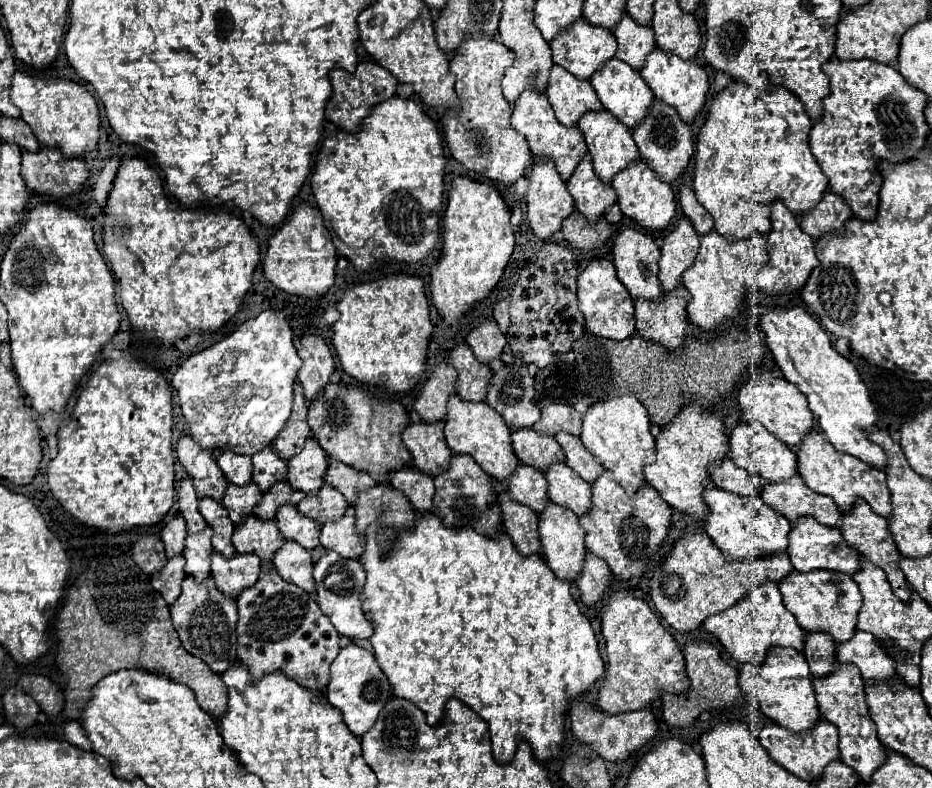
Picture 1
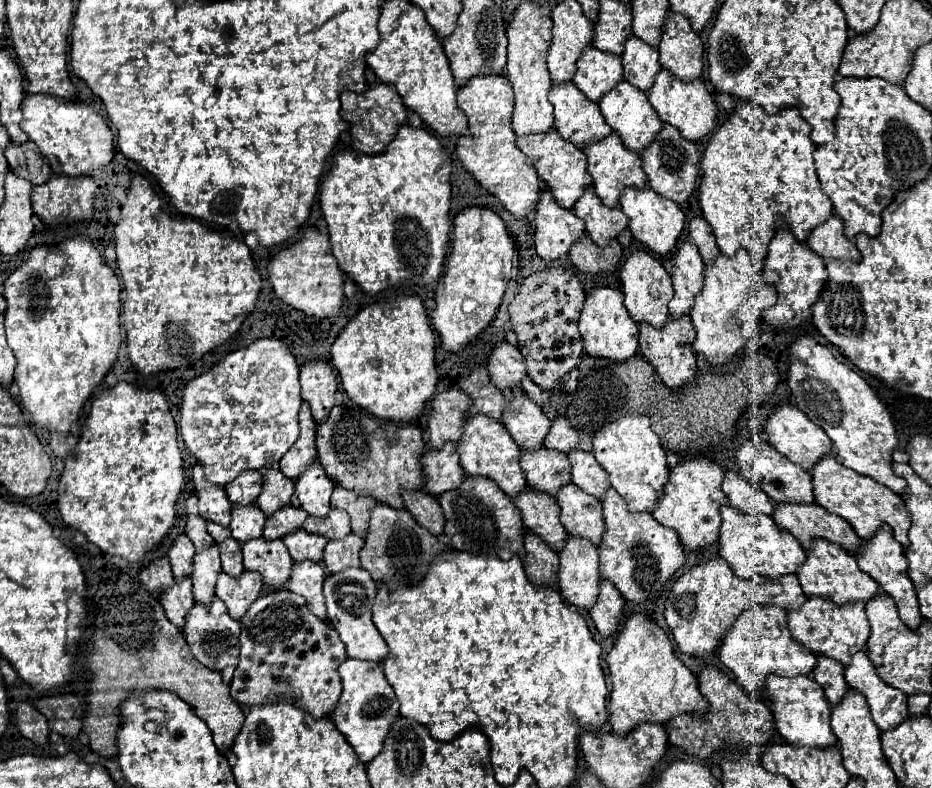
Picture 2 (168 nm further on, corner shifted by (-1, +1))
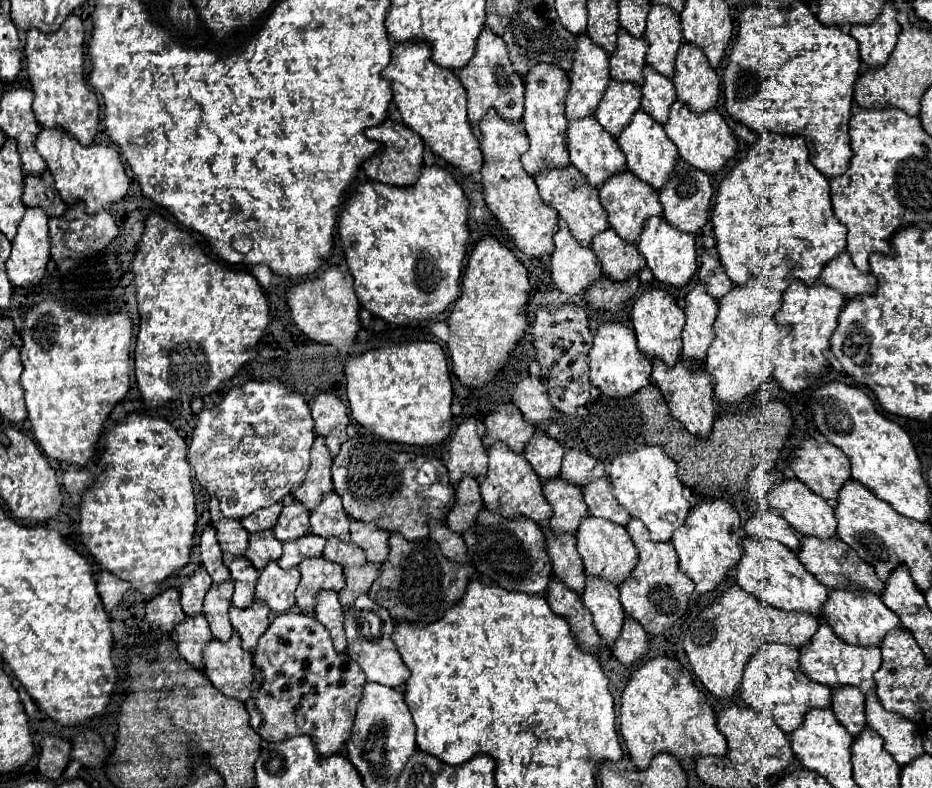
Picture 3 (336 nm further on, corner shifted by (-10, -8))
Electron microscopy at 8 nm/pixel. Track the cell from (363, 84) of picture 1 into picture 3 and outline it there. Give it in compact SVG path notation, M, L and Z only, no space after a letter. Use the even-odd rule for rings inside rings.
M384 119L380 125L368 127L366 137L380 143L378 153L364 161L364 171L366 171L368 179L388 183L388 185L390 183L392 185L412 185L412 181L416 181L420 165L422 165L422 151L424 151L424 141L422 141L422 137L418 133L414 133L404 123Z

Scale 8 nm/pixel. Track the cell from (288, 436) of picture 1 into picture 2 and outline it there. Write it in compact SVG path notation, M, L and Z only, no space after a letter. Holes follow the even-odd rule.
M307 404L301 406L299 426L301 426L299 440L291 446L291 450L279 462L279 470L283 472L283 476L289 476L289 480L297 480L299 474L303 474L307 466L311 466L311 460L317 460L317 448L315 448L317 422L313 420Z

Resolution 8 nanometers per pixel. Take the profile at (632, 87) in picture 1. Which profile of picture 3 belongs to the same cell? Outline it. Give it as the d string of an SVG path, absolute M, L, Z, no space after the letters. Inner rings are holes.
M638 109L634 113L634 117L630 119L630 123L620 131L618 135L618 145L620 149L624 151L626 155L626 165L628 169L642 181L650 183L654 189L660 189L668 177L670 177L670 171L678 159L676 155L676 145L672 145L672 141L668 141L668 135L664 133L662 125L658 121L654 121L652 117L648 117L646 111Z

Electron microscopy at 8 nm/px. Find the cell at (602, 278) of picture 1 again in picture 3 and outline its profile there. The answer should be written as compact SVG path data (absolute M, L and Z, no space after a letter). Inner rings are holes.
M606 321L598 327L588 355L590 381L608 397L626 397L650 383L652 361L638 349L636 335L620 321Z

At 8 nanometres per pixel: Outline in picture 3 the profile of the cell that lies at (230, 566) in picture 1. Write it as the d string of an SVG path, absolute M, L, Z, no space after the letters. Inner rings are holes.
M254 599L246 609L236 609L234 605L230 605L230 623L238 631L244 649L252 651L258 637L264 633L264 629L268 629L268 613L268 603L258 599Z

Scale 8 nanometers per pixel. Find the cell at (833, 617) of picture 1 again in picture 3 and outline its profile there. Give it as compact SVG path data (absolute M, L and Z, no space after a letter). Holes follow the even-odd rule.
M822 623L818 631L812 635L808 645L800 647L800 669L816 683L828 685L828 687L840 687L840 685L854 685L862 693L874 687L872 675L880 669L882 655L880 647L876 645L850 645L844 643L828 623Z

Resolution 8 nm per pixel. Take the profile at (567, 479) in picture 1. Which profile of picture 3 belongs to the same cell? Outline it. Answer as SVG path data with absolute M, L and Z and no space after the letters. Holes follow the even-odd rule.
M582 517L580 527L576 529L576 539L578 539L578 553L584 559L584 569L588 575L602 575L606 579L612 579L612 583L620 585L624 577L634 569L636 565L636 549L632 545L632 539L628 537L626 529L618 523L612 523L608 519L600 517Z

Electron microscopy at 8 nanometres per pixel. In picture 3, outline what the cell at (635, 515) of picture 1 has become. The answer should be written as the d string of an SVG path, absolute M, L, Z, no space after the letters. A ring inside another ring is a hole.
M632 517L626 525L626 531L630 539L636 545L638 551L638 563L634 571L620 583L620 603L628 617L636 619L648 633L662 633L664 629L670 629L676 619L680 619L686 609L690 595L694 591L692 579L688 579L686 573L680 571L678 555L672 545L672 541L654 543L648 537L648 529L644 529L644 523L636 517Z

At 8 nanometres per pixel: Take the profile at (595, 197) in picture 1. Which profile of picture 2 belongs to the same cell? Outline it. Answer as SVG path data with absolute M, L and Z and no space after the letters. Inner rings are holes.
M587 188L575 204L575 214L585 222L587 236L597 246L607 246L617 240L621 230L627 228L627 218L619 208L607 208L595 196L593 188Z

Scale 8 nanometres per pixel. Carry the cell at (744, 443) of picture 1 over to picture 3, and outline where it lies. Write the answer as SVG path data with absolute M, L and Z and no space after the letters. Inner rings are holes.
M784 479L784 481L776 483L776 485L772 485L772 489L768 491L768 503L800 535L814 535L814 537L820 537L820 539L836 535L836 519L834 519L832 505L826 499L822 499L820 495L812 493L812 489L808 489L800 479Z

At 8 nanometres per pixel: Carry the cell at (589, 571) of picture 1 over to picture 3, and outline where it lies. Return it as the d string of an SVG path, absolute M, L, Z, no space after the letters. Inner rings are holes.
M626 619L620 631L620 637L612 645L612 655L626 667L632 667L648 649L648 635L644 627L638 625L634 619Z

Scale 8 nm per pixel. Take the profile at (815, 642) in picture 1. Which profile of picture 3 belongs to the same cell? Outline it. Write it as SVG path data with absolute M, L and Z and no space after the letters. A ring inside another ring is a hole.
M852 685L832 689L832 711L836 719L846 727L846 731L854 737L866 727L864 693Z

